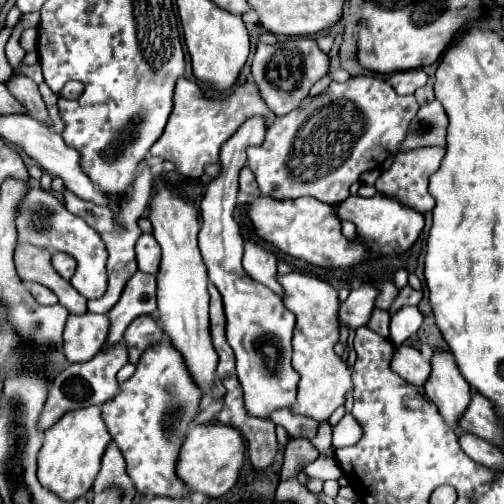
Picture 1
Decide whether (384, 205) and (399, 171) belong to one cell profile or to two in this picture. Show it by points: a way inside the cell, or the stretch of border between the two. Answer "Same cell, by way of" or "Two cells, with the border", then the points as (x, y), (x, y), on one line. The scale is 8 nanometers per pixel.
Two cells, with the border (378, 193), (396, 197), (405, 205), (414, 208), (417, 213), (424, 215)

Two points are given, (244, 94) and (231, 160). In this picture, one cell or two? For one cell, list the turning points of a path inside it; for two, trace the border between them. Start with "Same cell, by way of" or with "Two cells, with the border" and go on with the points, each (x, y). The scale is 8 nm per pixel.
Two cells, with the border (219, 162), (221, 147), (224, 145), (224, 142), (230, 136), (233, 136), (247, 119), (261, 116), (264, 118), (267, 127)

